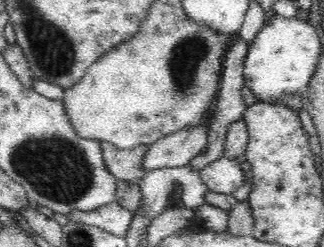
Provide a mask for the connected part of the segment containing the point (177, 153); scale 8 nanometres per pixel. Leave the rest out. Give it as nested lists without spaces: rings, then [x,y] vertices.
[[[213,110],[198,127],[186,127],[148,146],[143,162],[144,173],[152,169],[172,169],[190,165],[190,161],[198,157],[208,145],[212,114]]]

